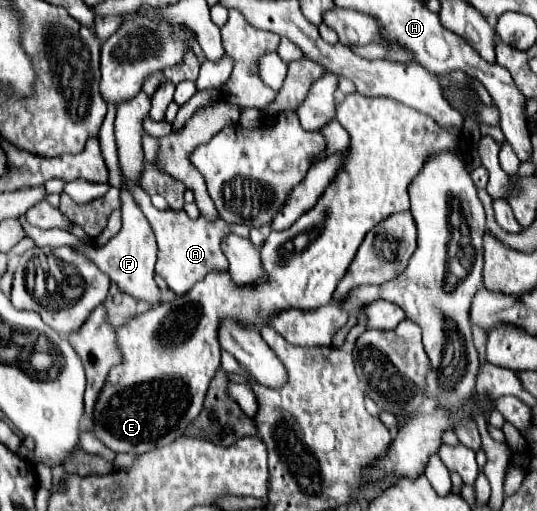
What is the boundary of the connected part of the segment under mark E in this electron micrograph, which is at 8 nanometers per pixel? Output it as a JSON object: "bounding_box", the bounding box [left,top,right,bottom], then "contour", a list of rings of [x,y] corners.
{"bounding_box":[91,93,465,455],"contour":[[[351,93],[345,95],[341,103],[337,103],[337,121],[349,133],[345,161],[341,163],[333,181],[321,193],[319,201],[307,213],[303,213],[289,229],[271,231],[271,235],[267,237],[261,249],[261,261],[269,273],[267,283],[239,287],[231,281],[229,273],[217,273],[215,277],[207,277],[207,281],[199,281],[199,285],[195,285],[195,289],[191,289],[187,297],[177,297],[171,303],[161,303],[159,307],[149,309],[115,329],[121,363],[111,367],[105,379],[105,385],[95,403],[91,427],[91,433],[105,447],[115,453],[141,455],[157,447],[169,445],[179,435],[183,435],[187,425],[199,415],[209,381],[221,365],[221,349],[215,337],[215,329],[219,329],[219,321],[223,317],[235,317],[237,321],[261,327],[273,313],[285,309],[309,311],[327,305],[367,231],[393,213],[409,211],[407,187],[421,173],[425,161],[441,151],[453,151],[459,159],[465,157],[461,133],[455,133],[455,129],[441,129],[431,117],[423,117],[423,113],[415,109],[397,105],[397,101],[387,101],[379,97],[369,99],[359,93]]]}

